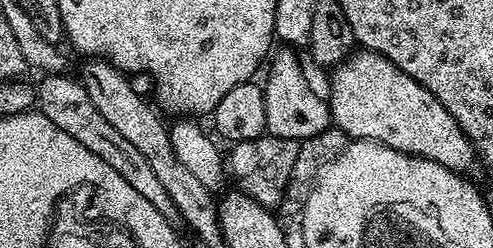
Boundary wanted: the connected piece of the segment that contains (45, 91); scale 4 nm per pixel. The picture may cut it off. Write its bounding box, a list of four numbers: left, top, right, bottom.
[37,74,182,226]

